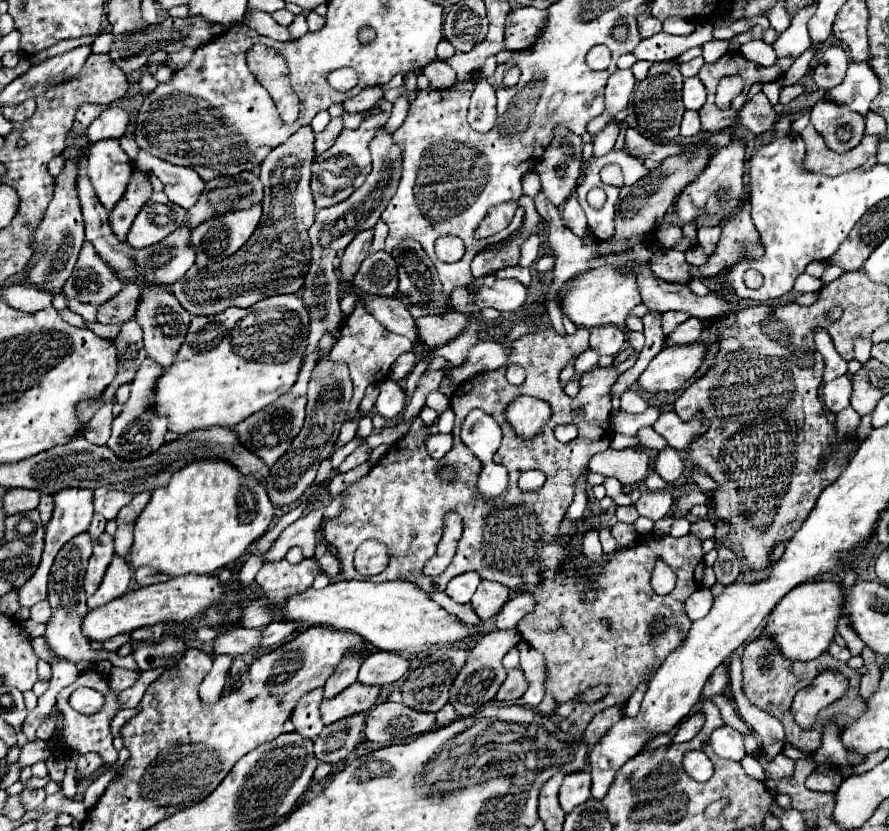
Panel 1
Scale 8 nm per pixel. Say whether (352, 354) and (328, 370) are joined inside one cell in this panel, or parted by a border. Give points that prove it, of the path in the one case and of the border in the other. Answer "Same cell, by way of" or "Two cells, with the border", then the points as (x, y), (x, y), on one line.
Two cells, with the border (335, 340), (335, 345), (330, 351), (331, 360), (347, 364), (353, 383), (353, 395), (348, 409), (350, 418)

